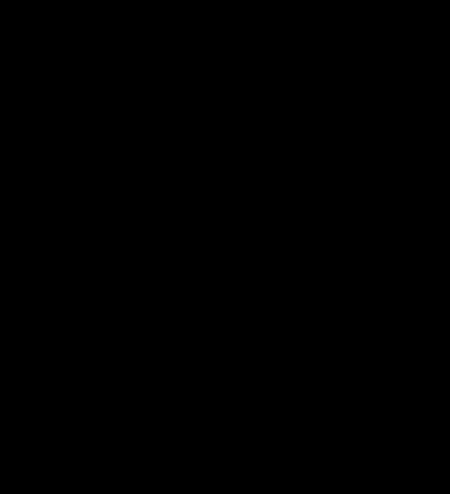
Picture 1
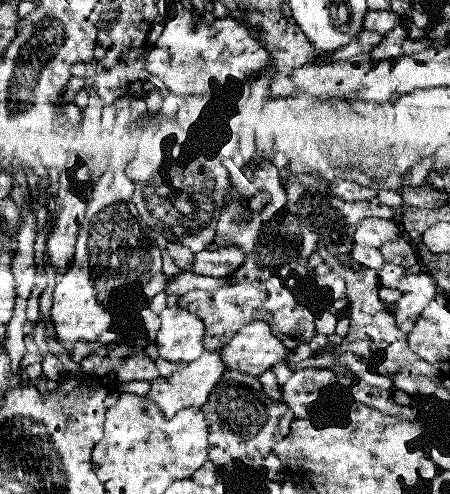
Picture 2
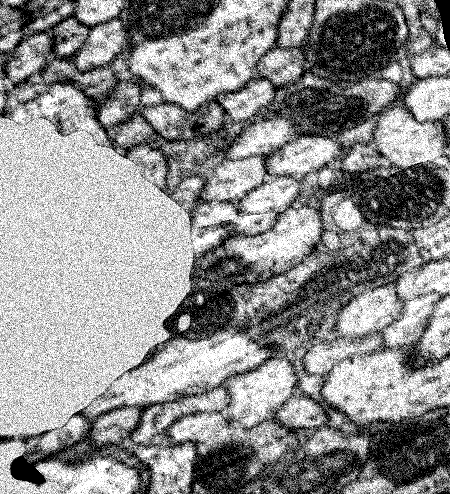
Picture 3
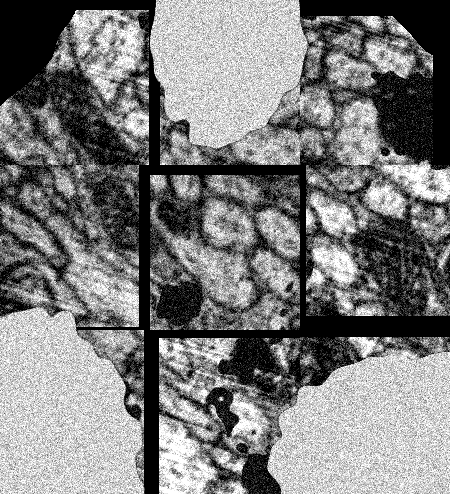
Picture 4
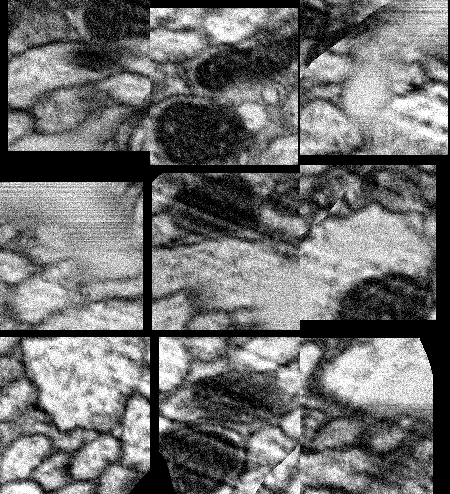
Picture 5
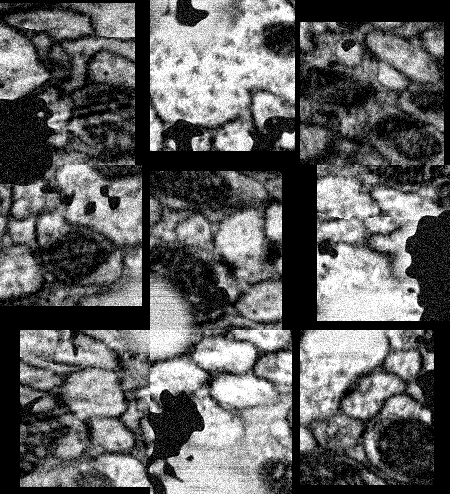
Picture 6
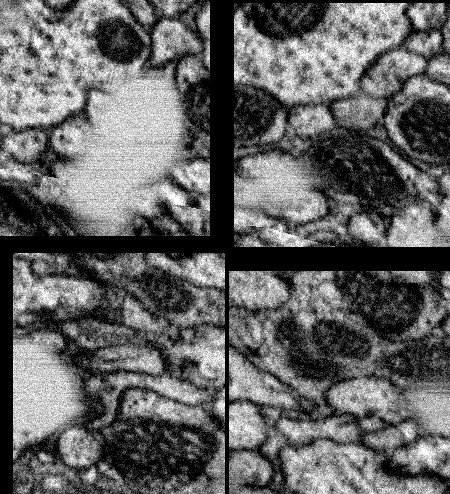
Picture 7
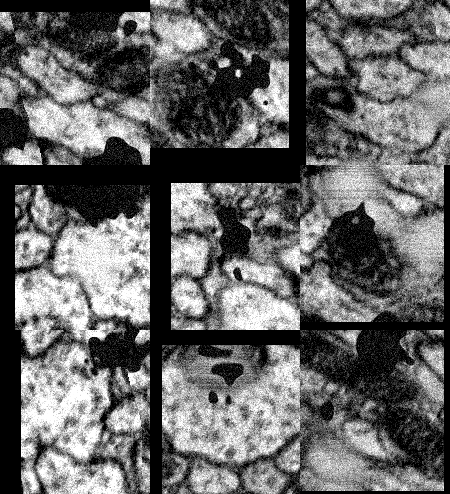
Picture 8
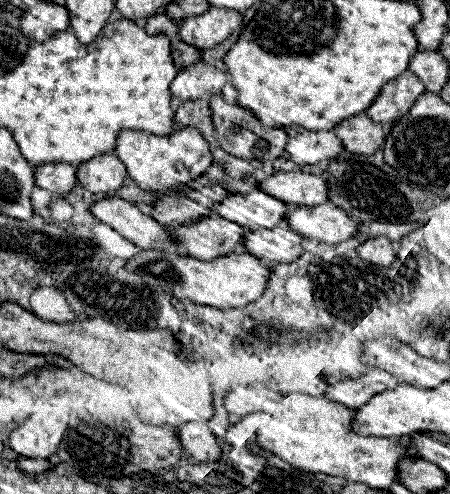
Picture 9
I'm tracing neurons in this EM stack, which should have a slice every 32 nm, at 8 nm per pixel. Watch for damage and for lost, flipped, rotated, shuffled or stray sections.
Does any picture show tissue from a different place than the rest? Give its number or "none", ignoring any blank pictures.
2

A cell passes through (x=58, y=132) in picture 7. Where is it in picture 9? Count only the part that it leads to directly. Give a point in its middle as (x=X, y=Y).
(x=106, y=174)

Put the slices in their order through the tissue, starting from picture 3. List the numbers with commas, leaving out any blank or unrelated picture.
3, 5, 9, 8, 4, 6, 7

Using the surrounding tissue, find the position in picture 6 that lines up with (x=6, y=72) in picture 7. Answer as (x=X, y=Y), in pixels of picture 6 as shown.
(x=167, y=70)

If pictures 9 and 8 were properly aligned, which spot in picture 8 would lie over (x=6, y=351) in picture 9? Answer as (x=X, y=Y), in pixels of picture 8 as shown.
(x=309, y=472)

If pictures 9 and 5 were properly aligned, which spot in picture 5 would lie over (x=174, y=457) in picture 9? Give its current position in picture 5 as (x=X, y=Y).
(x=21, y=242)

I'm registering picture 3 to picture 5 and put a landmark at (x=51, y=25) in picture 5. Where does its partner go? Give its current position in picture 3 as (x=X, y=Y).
(x=266, y=297)

